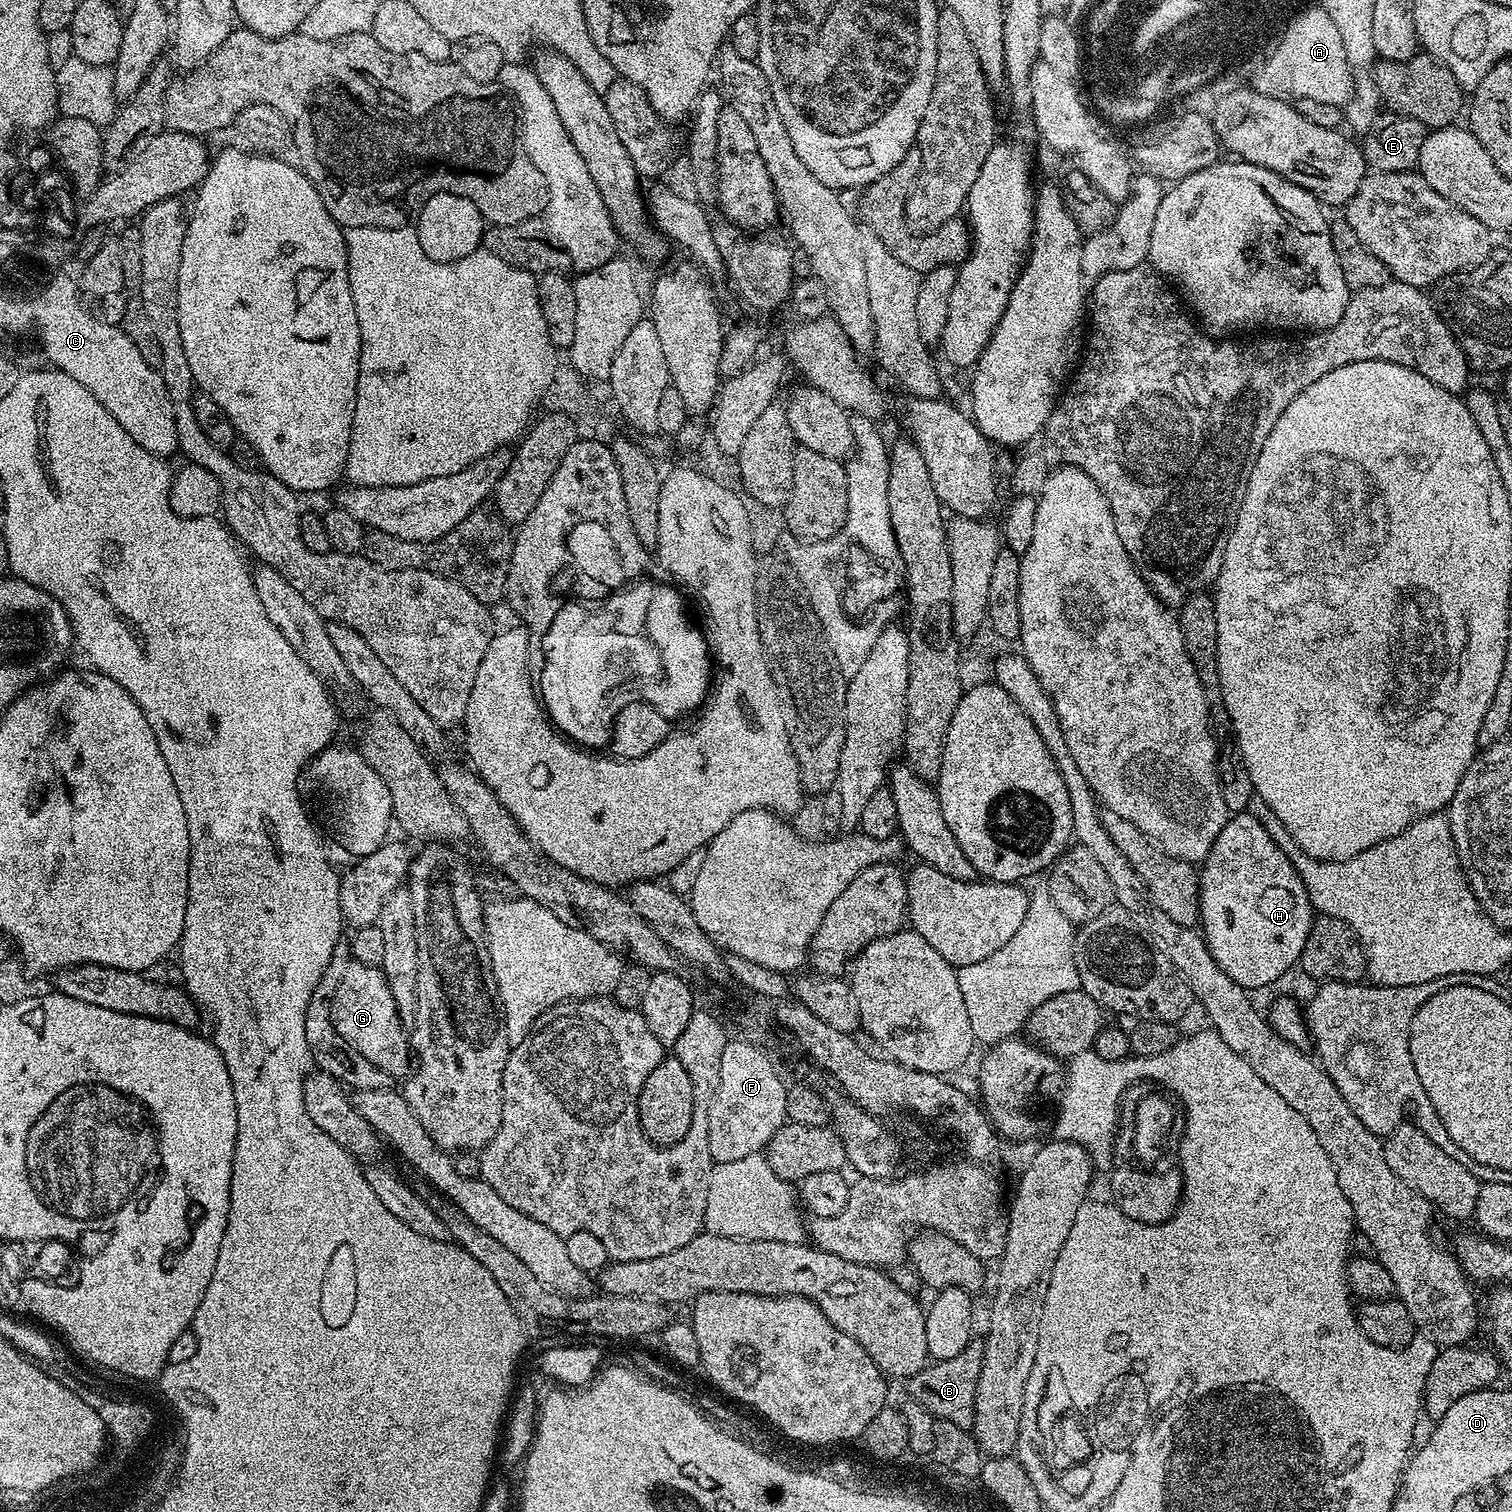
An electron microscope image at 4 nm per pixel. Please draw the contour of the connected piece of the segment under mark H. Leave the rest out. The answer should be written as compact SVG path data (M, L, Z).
M1247 812L1229 815L1222 834L1214 842L1210 854L1199 869L1200 877L1200 922L1199 931L1208 944L1210 954L1238 986L1245 990L1264 988L1275 980L1280 980L1291 968L1300 962L1300 955L1306 946L1310 926L1314 919L1314 909L1306 894L1306 886L1298 876L1298 870L1274 846L1274 838L1266 834L1266 826Z

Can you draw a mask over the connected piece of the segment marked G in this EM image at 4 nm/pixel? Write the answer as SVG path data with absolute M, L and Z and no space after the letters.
M355 962L346 966L346 975L332 992L332 1021L338 1034L342 1034L366 1062L374 1062L374 1066L393 1078L409 1075L410 1036L398 1014L398 1006L394 1006L394 994L390 994L383 967Z

